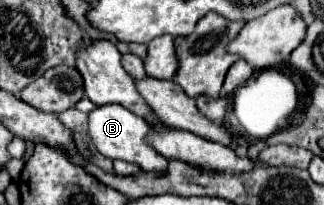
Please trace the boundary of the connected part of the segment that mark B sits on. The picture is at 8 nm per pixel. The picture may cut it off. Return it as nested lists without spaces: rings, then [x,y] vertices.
[[[98,106],[90,112],[90,134],[92,142],[100,154],[112,160],[124,160],[140,166],[144,172],[164,172],[168,168],[168,160],[156,152],[148,142],[146,136],[150,134],[150,126],[140,116],[124,110],[124,106]]]

